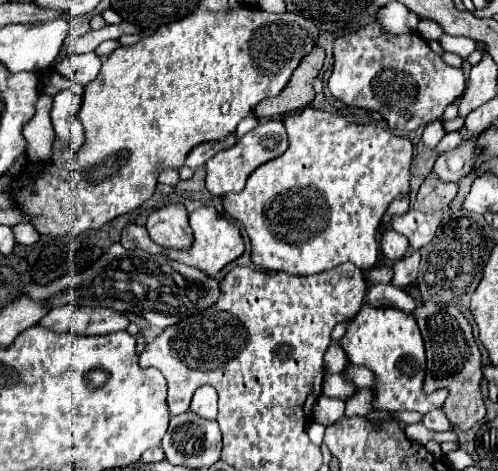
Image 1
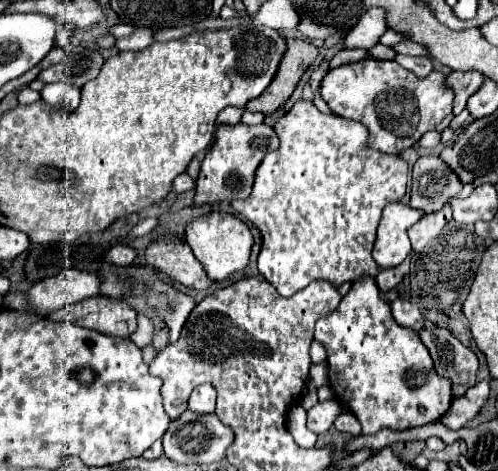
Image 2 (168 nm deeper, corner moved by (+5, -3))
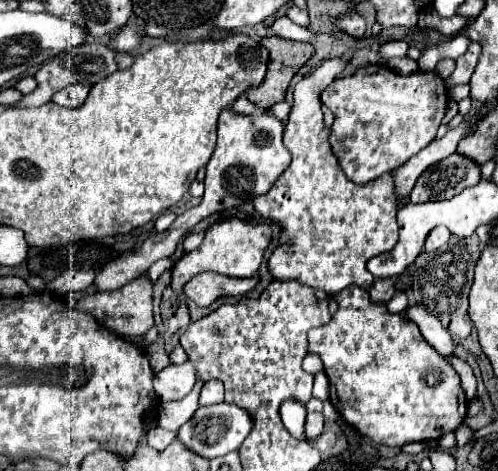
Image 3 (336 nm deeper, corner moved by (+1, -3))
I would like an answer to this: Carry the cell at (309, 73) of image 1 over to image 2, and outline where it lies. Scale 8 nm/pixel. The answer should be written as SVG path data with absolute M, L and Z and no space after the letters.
M287 40L287 52L281 60L279 74L275 74L271 86L259 96L247 102L249 112L261 112L261 114L273 114L279 110L295 92L301 76L305 70L315 62L317 48L311 42L305 40Z

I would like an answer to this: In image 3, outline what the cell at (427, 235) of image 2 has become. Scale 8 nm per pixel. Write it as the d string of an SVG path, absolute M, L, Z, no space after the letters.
M437 226L435 230L428 234L423 251L435 252L435 250L445 250L451 240L451 233L445 226Z

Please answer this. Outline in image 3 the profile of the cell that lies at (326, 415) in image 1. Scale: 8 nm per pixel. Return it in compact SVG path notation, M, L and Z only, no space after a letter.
M309 412L307 414L307 422L305 422L305 436L307 436L307 440L317 438L323 432L323 424L325 424L325 418L323 418L321 412Z

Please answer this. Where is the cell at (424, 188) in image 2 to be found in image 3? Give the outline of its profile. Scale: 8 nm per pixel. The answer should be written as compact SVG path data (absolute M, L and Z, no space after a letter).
M453 154L439 164L427 168L415 188L409 194L411 202L429 202L429 200L447 200L459 194L463 188L475 186L481 182L481 166L471 162L471 158L463 158L461 154Z

